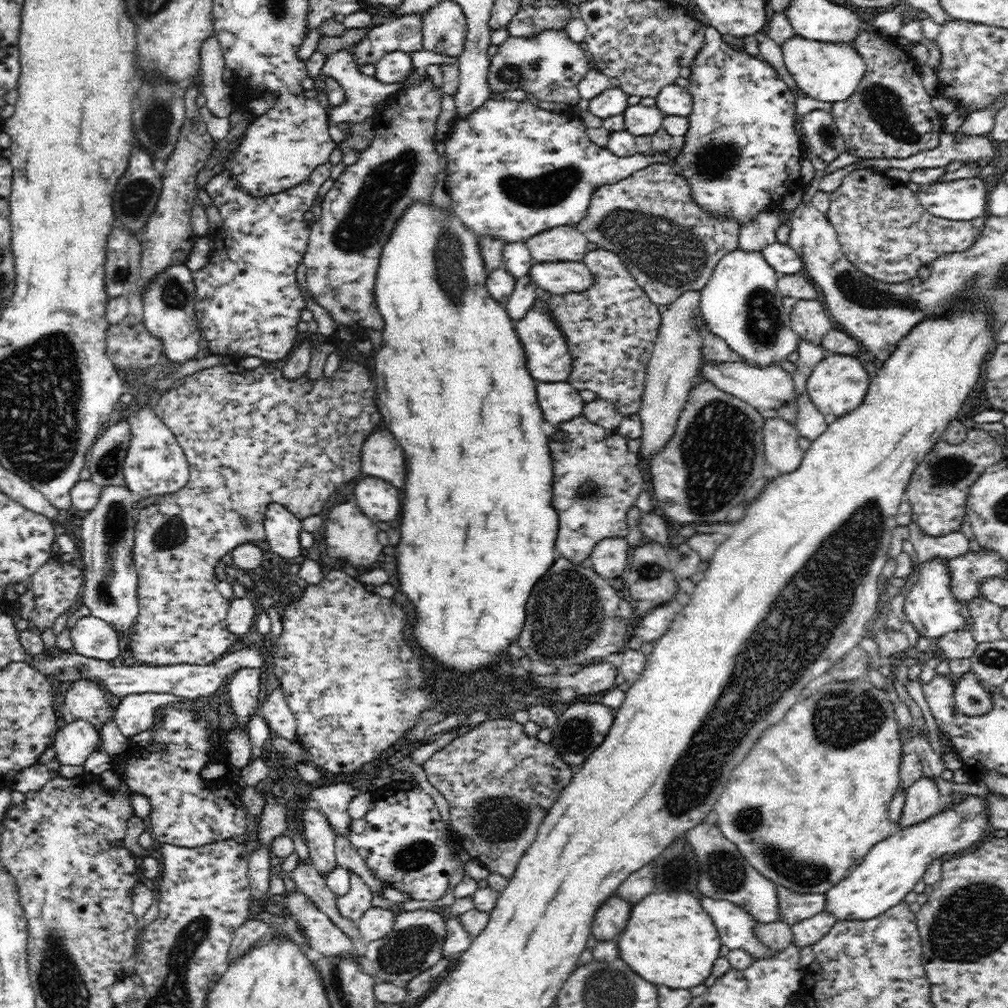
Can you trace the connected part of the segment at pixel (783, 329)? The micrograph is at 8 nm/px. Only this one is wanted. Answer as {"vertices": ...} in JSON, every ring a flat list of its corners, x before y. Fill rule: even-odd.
{"vertices":[[737,248,728,252,716,263,712,276,704,288,699,290,698,310,701,312,701,318,704,319,707,330,713,336,723,340,741,360,756,367,765,368,768,364,782,362,798,348,799,336,792,329,790,303,780,294,776,284,780,276,782,274,776,272,767,263,761,252,744,252]]}

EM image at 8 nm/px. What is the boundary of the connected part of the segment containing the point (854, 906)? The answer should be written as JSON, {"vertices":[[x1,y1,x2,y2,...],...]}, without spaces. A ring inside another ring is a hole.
{"vertices":[[967,795,962,798,960,804,951,804,950,810,946,812,941,811,934,814,932,818,928,818,926,822,908,826,908,828,899,829,896,834,888,836,888,838,881,840,875,844,866,857,864,862,854,866,842,880,839,880,832,888,825,892,825,904,823,910,828,914,835,916,838,921,840,920,874,920,883,912,886,912,893,906,903,904,904,896,908,892,912,892,914,886,922,880,922,875,926,867,943,855,951,855,965,851,973,844,980,844,984,841,986,835,990,834,992,830,987,824,987,804,985,804,985,797,978,795]]}

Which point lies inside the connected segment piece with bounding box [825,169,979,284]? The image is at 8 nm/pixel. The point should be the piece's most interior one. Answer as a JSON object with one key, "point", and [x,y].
{"point":[884,231]}

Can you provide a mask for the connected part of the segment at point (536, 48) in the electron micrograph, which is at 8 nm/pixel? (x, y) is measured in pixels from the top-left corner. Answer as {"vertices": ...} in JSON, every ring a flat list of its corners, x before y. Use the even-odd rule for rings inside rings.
{"vertices":[[548,30,532,38,515,38,509,36,504,44,498,46,495,55,491,56,488,86,492,94,506,92,506,90,526,90,526,92,540,94,540,101,563,102,574,106,581,99,578,83,588,74,590,58,581,43,574,42,564,30],[552,76,558,76,558,100,552,98]]}

